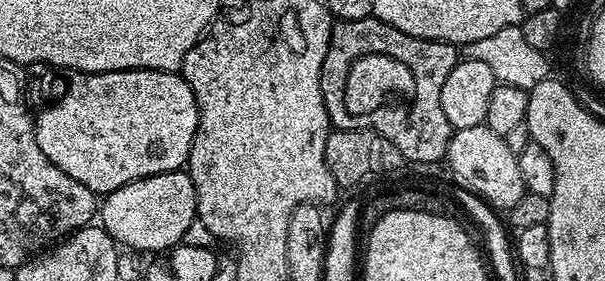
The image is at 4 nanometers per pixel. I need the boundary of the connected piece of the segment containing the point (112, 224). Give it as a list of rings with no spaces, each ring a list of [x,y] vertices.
[[[188,171],[160,172],[154,176],[144,176],[141,180],[131,182],[127,186],[119,186],[119,190],[108,193],[99,204],[99,224],[105,228],[118,245],[126,244],[137,252],[162,252],[170,250],[182,243],[188,226],[197,219],[197,195]]]

